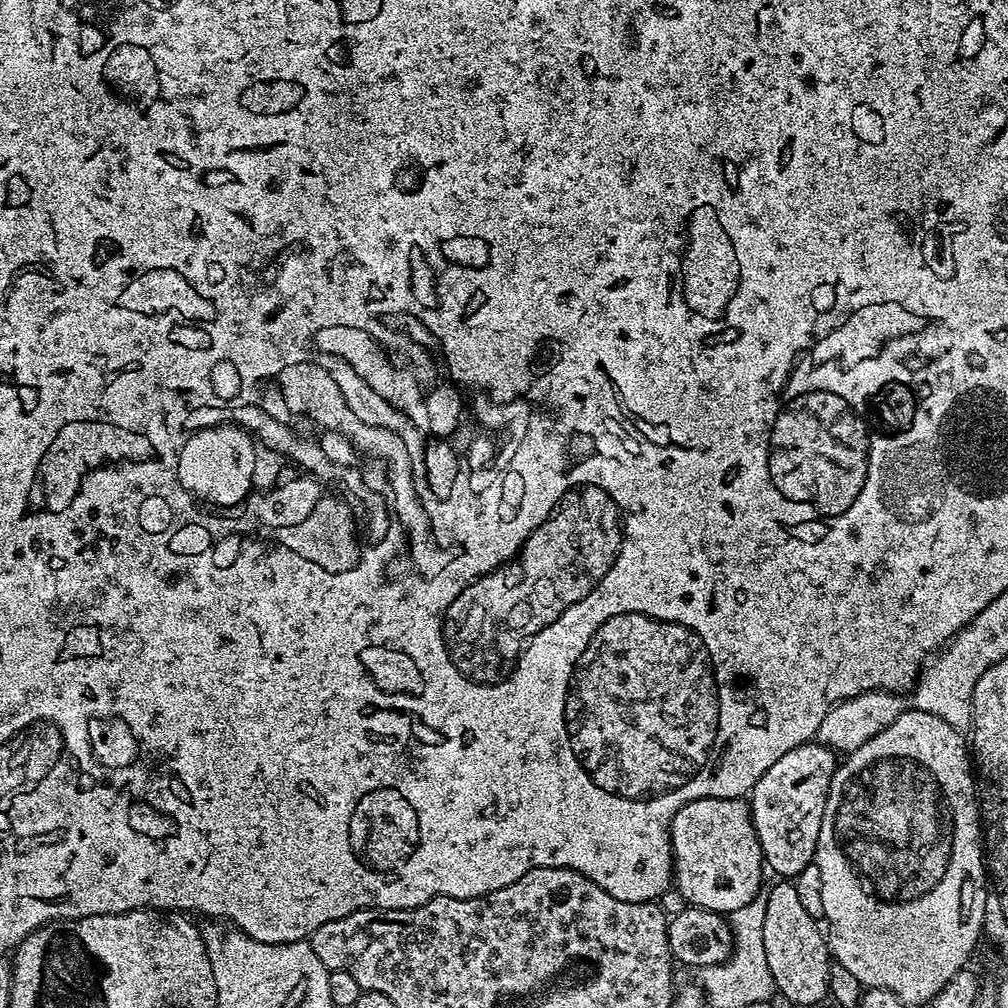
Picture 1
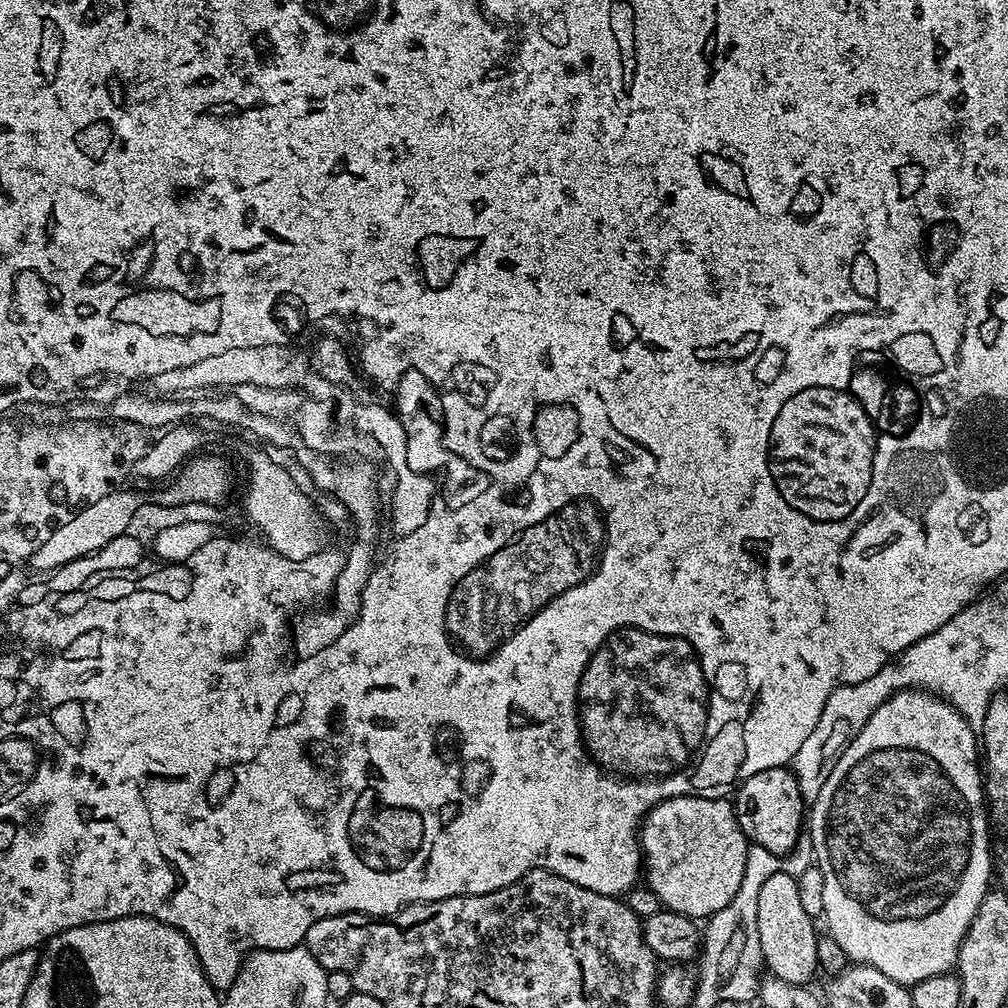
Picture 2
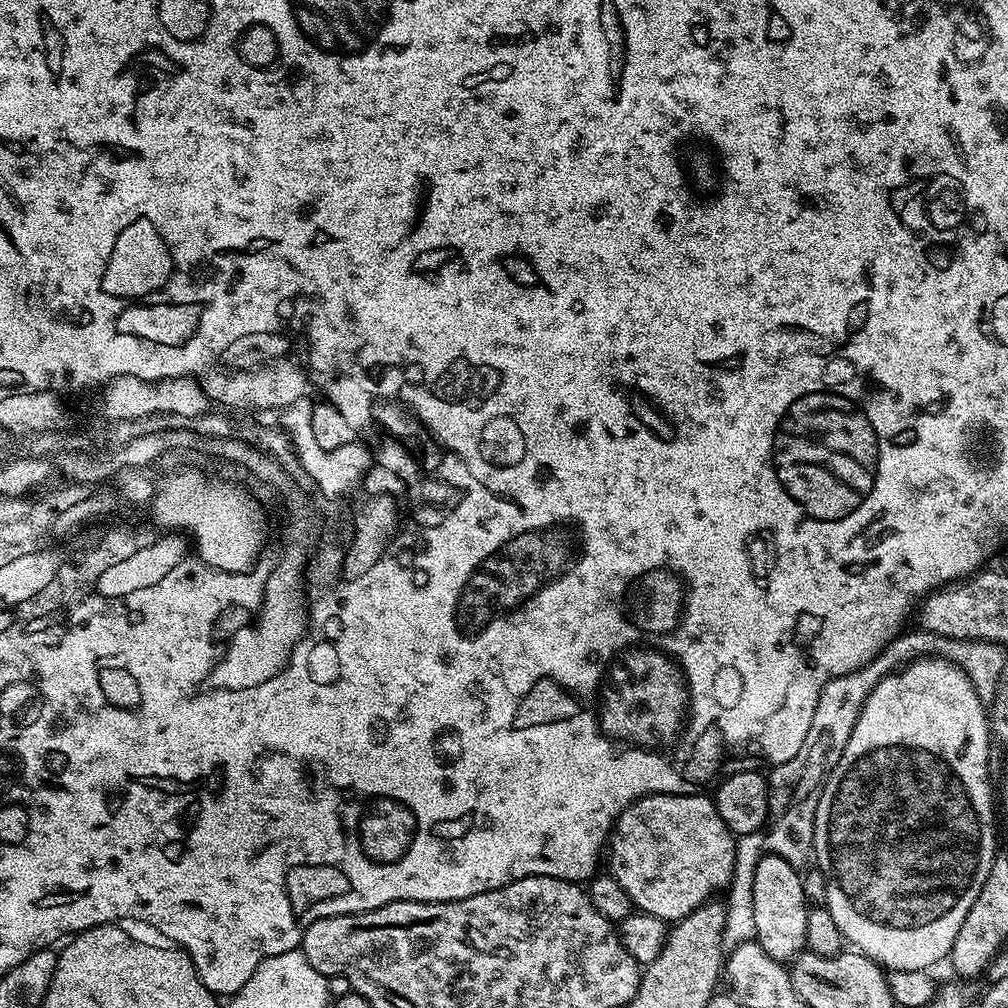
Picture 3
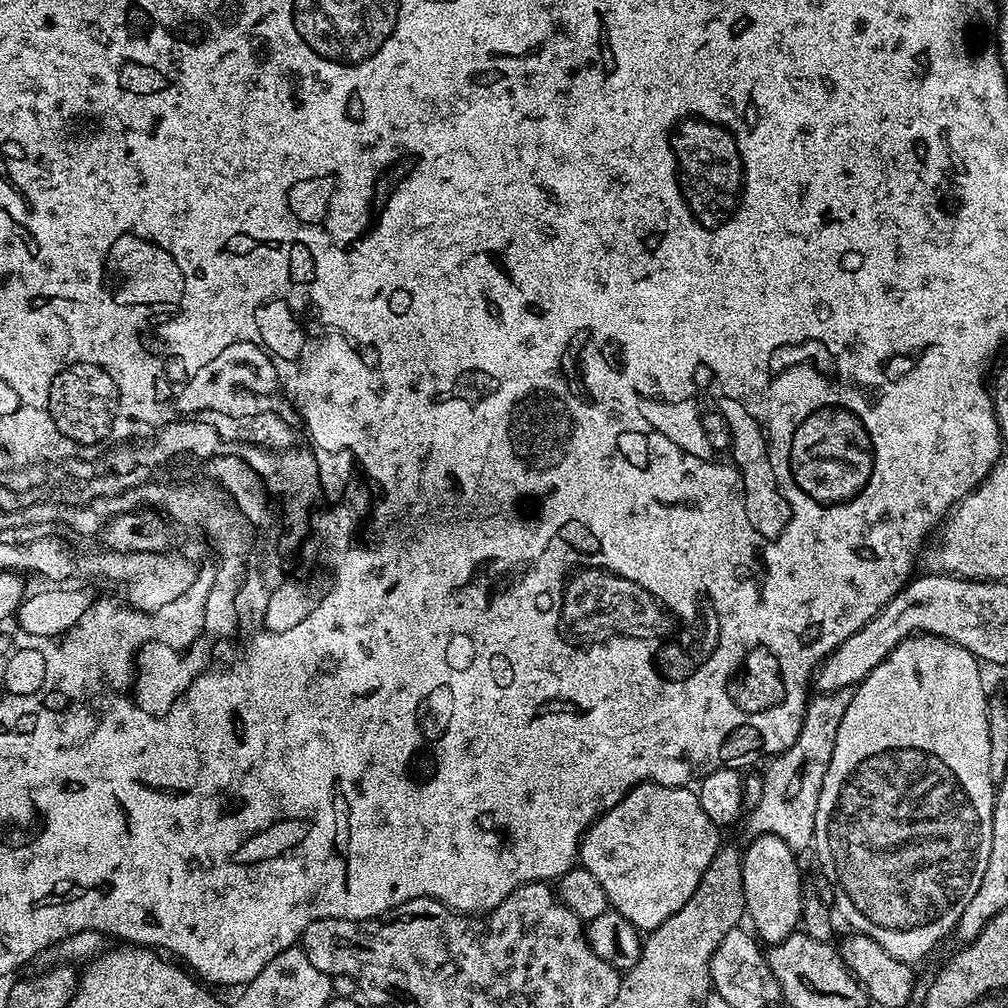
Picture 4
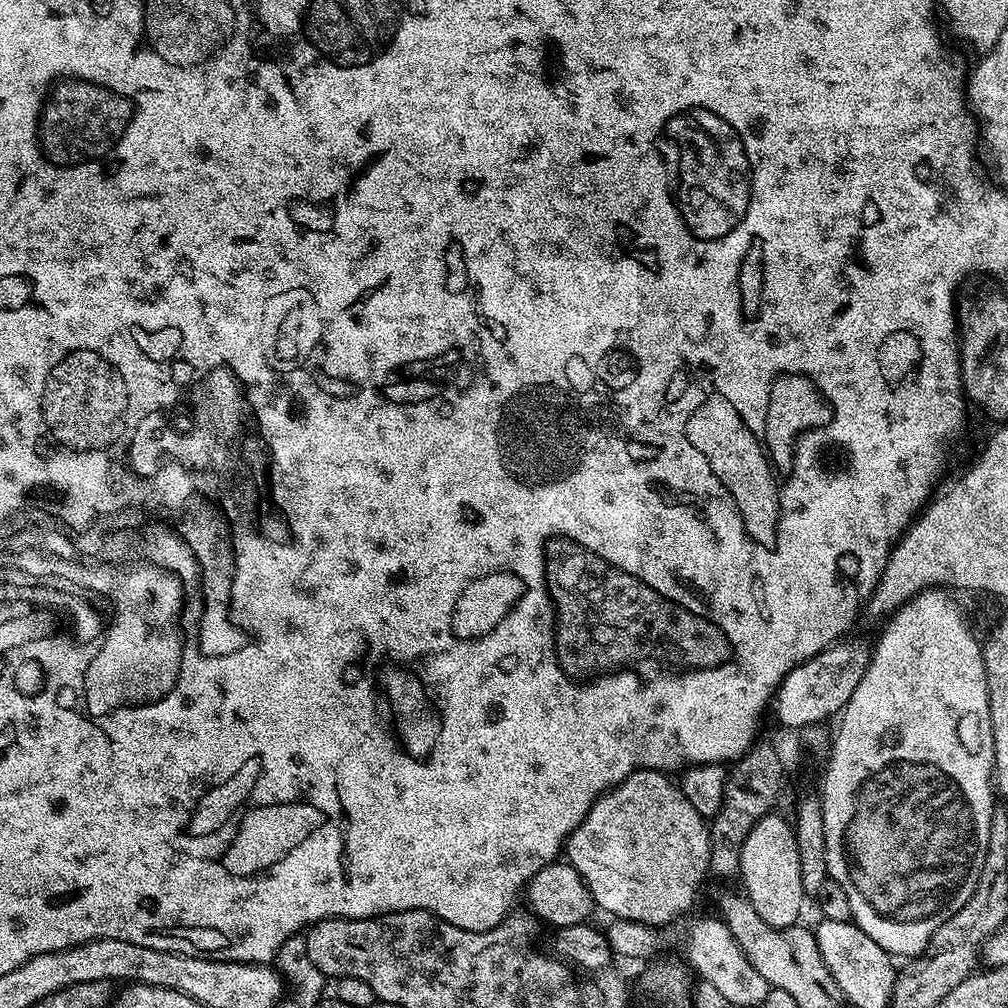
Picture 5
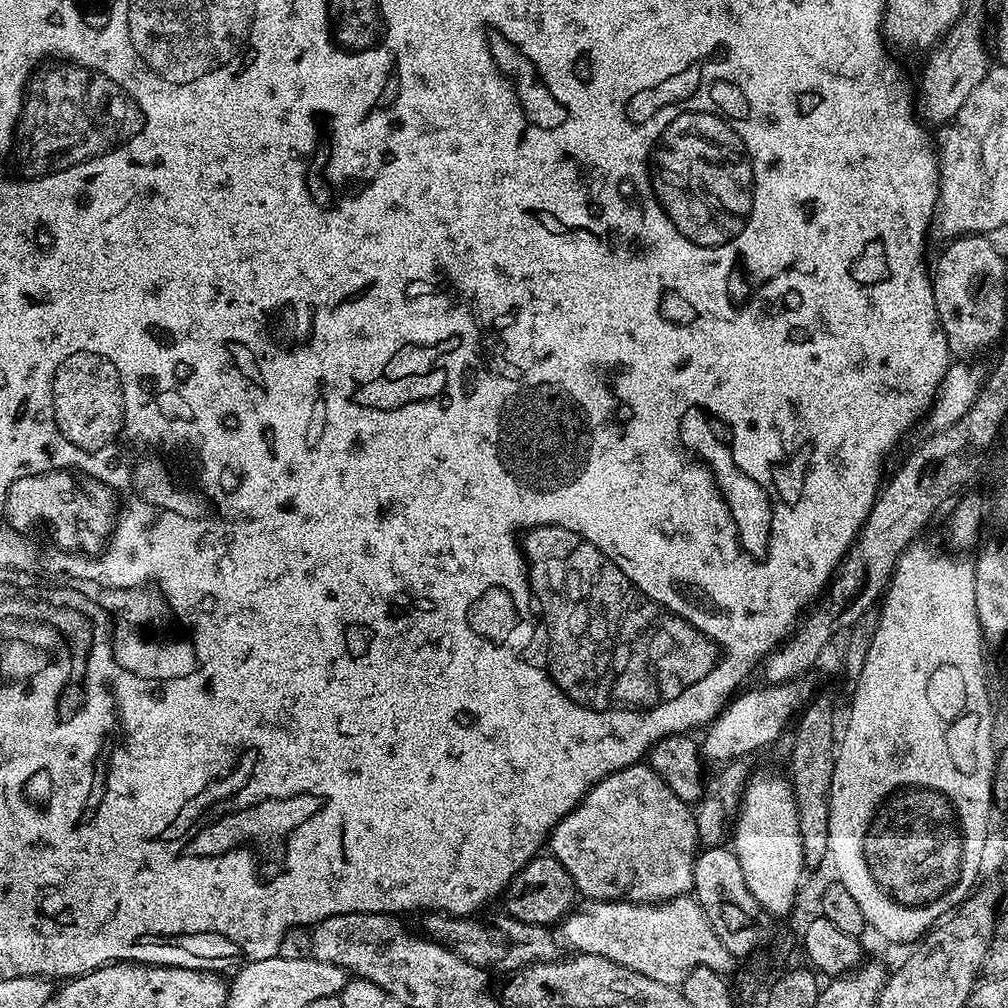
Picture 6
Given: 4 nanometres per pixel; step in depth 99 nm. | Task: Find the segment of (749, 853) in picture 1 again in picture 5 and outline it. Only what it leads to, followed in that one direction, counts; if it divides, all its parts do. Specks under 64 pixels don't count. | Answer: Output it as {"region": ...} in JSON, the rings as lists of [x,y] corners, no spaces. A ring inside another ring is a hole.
{"region":[[[655,768],[632,772],[621,784],[609,788],[592,804],[586,818],[568,836],[567,863],[578,870],[582,882],[592,895],[597,909],[609,912],[609,917],[639,924],[661,926],[676,920],[696,900],[700,883],[709,875],[710,838],[705,817],[690,806],[675,783]]]}

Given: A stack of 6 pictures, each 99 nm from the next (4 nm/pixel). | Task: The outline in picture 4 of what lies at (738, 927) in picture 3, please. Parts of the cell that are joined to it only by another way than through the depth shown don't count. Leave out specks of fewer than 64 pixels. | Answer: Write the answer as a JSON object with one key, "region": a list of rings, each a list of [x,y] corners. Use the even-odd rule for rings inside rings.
{"region":[[[843,688],[837,692],[822,692],[809,699],[794,746],[771,757],[767,761],[768,769],[762,772],[762,798],[747,813],[749,837],[777,836],[797,854],[803,854],[807,848],[809,851],[813,847],[818,794],[822,794],[822,782],[834,754],[834,742],[838,738],[838,726],[842,726],[842,714],[846,714],[846,706],[850,706],[852,695],[849,689]]]}

